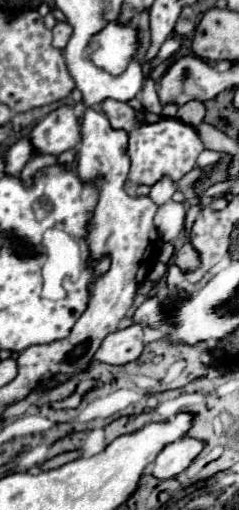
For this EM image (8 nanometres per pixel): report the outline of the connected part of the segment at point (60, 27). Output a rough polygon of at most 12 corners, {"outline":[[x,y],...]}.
{"outline":[[57,22],[53,28],[53,46],[65,48],[73,34],[67,22]]}

